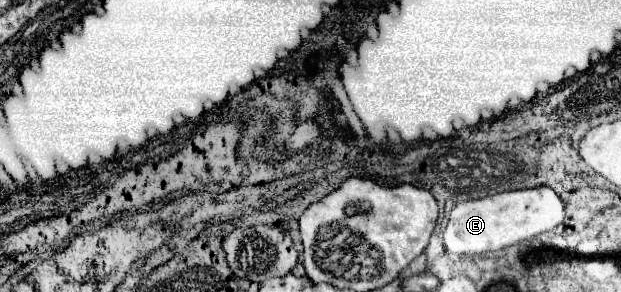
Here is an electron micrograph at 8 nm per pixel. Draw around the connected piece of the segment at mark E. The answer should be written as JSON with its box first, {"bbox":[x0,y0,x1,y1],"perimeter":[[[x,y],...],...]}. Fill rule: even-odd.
{"bbox":[444,186,564,254],"perimeter":[[[548,186],[532,190],[514,190],[504,194],[494,194],[480,200],[460,202],[450,212],[448,226],[444,230],[444,246],[450,254],[486,254],[496,252],[536,234],[554,230],[564,222],[564,202]]]}

